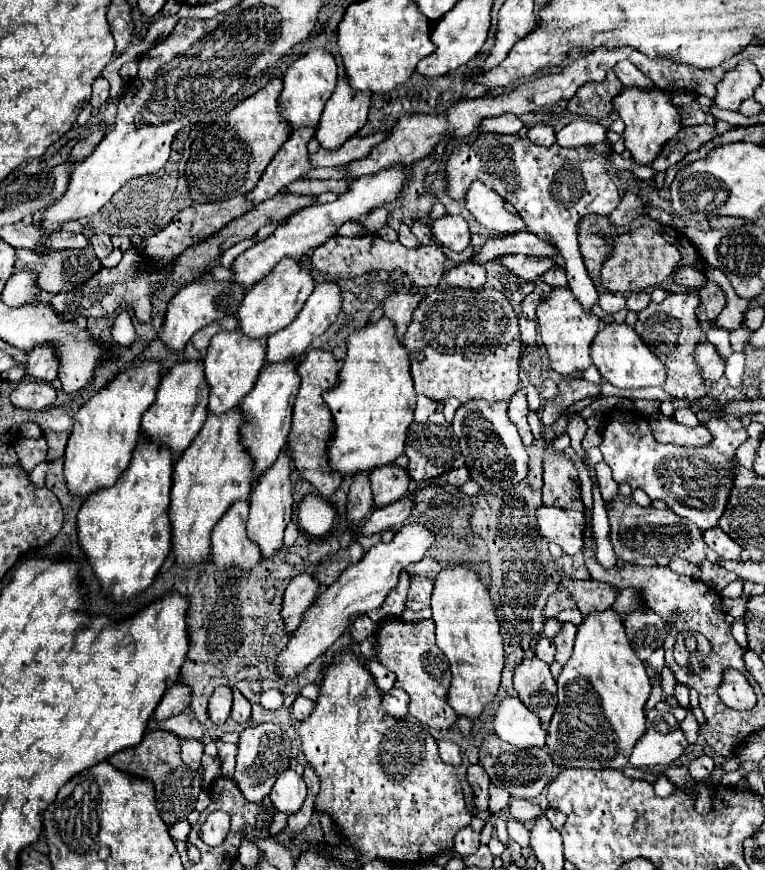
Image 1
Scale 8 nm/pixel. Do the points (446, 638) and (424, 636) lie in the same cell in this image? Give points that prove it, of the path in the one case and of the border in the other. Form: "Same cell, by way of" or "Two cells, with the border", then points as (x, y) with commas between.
Two cells, with the border (433, 618), (436, 625), (437, 647), (445, 654), (452, 673), (451, 684), (446, 694), (447, 703), (451, 706), (451, 709), (455, 710), (458, 717)

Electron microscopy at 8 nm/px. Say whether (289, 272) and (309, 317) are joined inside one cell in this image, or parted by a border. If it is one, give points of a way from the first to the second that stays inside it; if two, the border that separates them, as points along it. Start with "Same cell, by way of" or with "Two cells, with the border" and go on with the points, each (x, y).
Two cells, with the border (266, 338), (278, 334), (279, 331), (288, 327), (299, 316), (301, 309), (303, 309), (307, 299), (315, 290), (316, 285)

